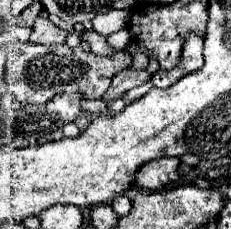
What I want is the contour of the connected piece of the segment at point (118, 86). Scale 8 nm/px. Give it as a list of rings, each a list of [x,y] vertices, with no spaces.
[[[128,67],[128,69],[122,69],[120,73],[114,75],[112,85],[110,85],[110,89],[106,91],[104,99],[110,101],[110,99],[114,99],[114,97],[122,97],[122,93],[126,93],[128,89],[138,87],[138,85],[150,81],[150,77],[152,77],[152,75],[148,73],[148,69],[130,69],[130,67]]]

